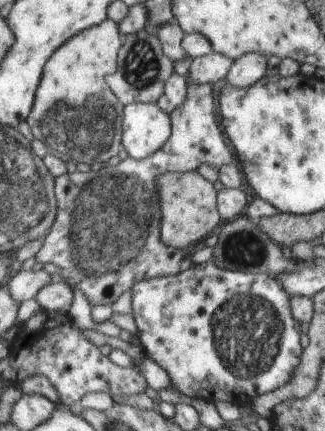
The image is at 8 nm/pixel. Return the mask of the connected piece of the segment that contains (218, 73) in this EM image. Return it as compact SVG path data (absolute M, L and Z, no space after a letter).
M210 52L202 57L194 57L186 75L192 85L214 85L228 75L234 61L222 54Z

